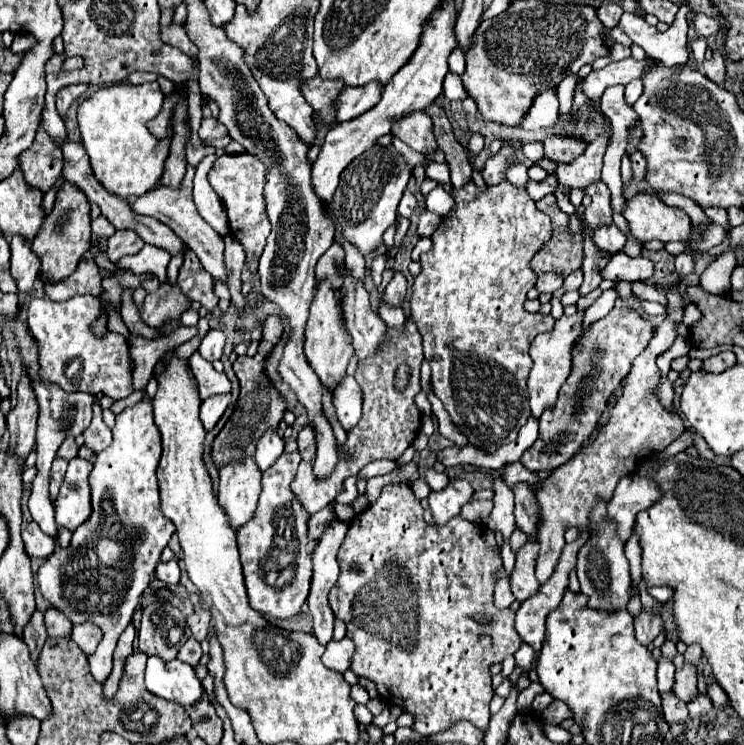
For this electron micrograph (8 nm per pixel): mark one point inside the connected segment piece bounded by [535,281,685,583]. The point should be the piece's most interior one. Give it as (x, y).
(638, 427)

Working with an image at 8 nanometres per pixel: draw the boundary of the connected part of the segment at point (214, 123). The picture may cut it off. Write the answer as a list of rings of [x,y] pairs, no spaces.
[[[209,117],[209,119],[203,119],[201,127],[199,127],[199,137],[201,139],[221,139],[227,135],[227,129],[225,125],[221,125],[215,117]]]

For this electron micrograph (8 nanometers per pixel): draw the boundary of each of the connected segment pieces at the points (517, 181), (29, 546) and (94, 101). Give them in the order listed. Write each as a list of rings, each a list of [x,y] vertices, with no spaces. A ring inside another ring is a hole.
[[[515,163],[505,171],[505,177],[511,184],[525,190],[525,185],[529,180],[528,168],[521,163]]]
[[[29,523],[27,529],[21,533],[23,537],[23,545],[25,545],[25,553],[35,559],[35,557],[49,557],[55,551],[55,541],[51,541],[51,537],[47,537],[35,523]]]
[[[155,81],[143,85],[115,83],[95,91],[79,105],[77,123],[81,131],[81,143],[89,155],[95,177],[109,193],[131,199],[151,191],[159,183],[171,141],[155,139],[147,131],[145,123],[157,117],[163,97],[165,95]]]

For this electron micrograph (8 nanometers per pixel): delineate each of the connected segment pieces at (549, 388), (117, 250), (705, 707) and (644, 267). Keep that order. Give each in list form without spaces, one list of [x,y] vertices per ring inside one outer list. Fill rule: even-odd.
[[[575,313],[571,317],[563,315],[559,321],[555,321],[555,327],[549,333],[537,335],[535,341],[531,343],[529,353],[533,359],[533,367],[531,367],[531,373],[527,379],[527,389],[529,389],[531,417],[535,417],[535,419],[539,419],[545,409],[553,409],[553,405],[557,401],[557,393],[571,373],[571,349],[573,349],[573,341],[581,333],[581,321],[583,321],[583,313]]]
[[[115,231],[115,235],[109,237],[109,249],[107,249],[107,257],[109,261],[117,263],[121,257],[125,255],[135,255],[143,249],[143,239],[137,237],[137,233],[119,233]]]
[[[699,693],[693,701],[689,701],[687,707],[689,707],[689,715],[691,717],[699,717],[705,711],[711,711],[713,709],[713,703],[711,703],[711,699],[705,693]]]
[[[623,251],[611,255],[609,263],[599,271],[603,279],[611,281],[645,281],[653,275],[653,263],[643,257],[629,257]]]

